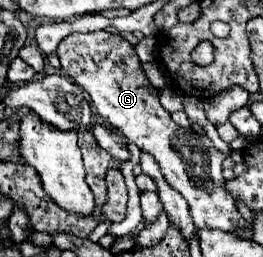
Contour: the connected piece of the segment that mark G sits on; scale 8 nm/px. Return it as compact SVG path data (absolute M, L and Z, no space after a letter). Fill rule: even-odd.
M106 29L100 31L92 31L92 33L72 33L68 37L64 37L56 49L56 55L62 63L64 73L82 89L86 89L92 97L94 107L98 109L98 113L114 127L118 129L122 135L128 137L128 141L136 143L140 147L140 151L150 153L156 163L160 165L160 171L164 175L164 179L168 181L168 185L172 185L186 201L194 219L194 225L198 229L202 227L210 227L210 229L222 229L222 231L232 231L234 225L246 225L246 221L242 219L242 215L238 213L234 199L230 197L230 193L224 189L224 177L222 177L222 161L226 159L220 151L214 149L212 141L206 135L200 133L192 133L190 129L184 129L180 125L176 125L170 117L170 113L160 105L158 101L158 91L156 87L150 83L150 79L146 77L142 63L134 51L134 45L130 41L126 41L122 35L118 33L110 33Z

